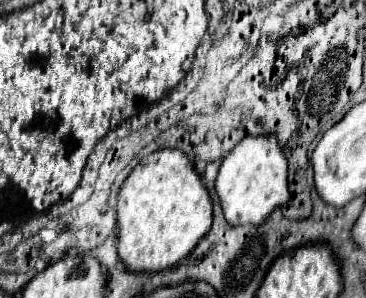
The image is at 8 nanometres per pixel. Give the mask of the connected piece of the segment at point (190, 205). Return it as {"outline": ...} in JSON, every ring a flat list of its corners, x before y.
{"outline":[[159,149,129,173,117,203,119,257,131,271,163,271,187,257,213,221,211,195,193,161,181,149]]}

